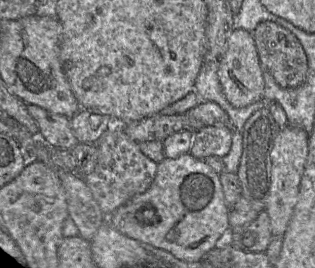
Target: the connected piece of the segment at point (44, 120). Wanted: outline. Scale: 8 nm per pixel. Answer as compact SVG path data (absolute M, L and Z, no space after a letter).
M26 104L26 109L38 125L38 137L50 148L70 151L79 143L70 127L70 118L51 113L37 105Z

